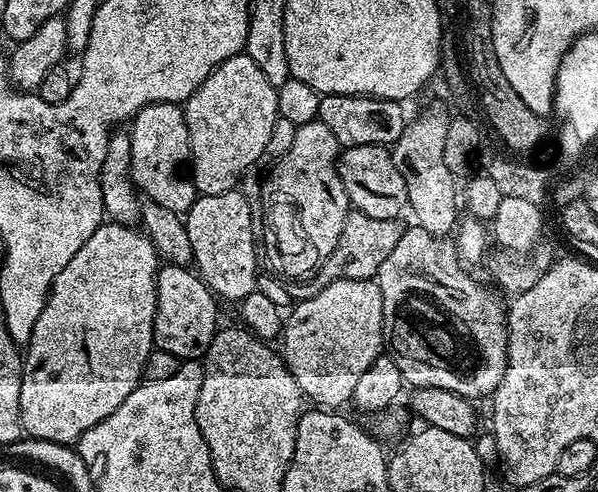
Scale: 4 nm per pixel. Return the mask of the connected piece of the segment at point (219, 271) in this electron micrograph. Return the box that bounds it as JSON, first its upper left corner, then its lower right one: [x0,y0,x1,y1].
[184,188,258,303]

